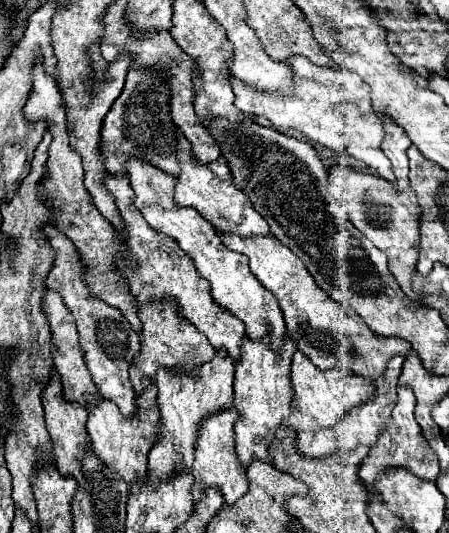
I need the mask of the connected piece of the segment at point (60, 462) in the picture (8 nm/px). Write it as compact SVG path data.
M53 370L49 384L45 386L43 394L41 394L41 402L43 402L43 412L45 412L45 426L47 432L51 436L51 446L53 446L53 460L55 460L55 468L67 476L71 474L75 480L83 478L81 474L81 462L79 462L79 454L83 454L83 450L89 444L89 434L85 430L85 422L87 422L87 410L85 406L81 406L79 402L67 402L61 394L61 380L59 374Z

